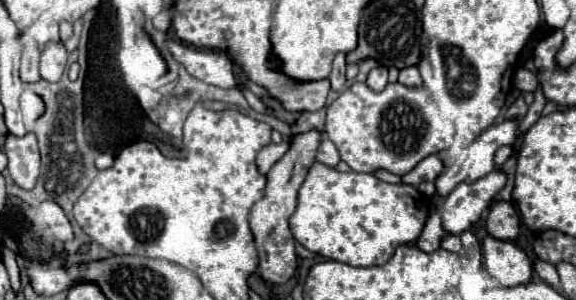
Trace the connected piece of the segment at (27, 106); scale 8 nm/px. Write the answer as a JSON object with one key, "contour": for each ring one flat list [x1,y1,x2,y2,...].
{"contour":[[24,96,24,100,20,102,20,106,22,106,24,122,34,122,42,114,42,110,44,110,42,100,36,98,36,96]]}

